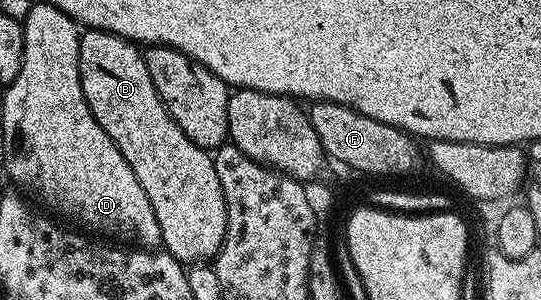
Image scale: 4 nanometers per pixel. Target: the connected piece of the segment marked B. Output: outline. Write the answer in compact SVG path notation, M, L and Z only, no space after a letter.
M87 29L79 39L79 74L85 99L97 123L113 139L117 151L125 155L125 163L133 167L133 175L137 175L141 187L145 187L145 195L149 195L149 203L153 203L153 215L157 215L157 227L161 227L162 248L184 263L210 262L219 254L227 222L225 195L221 191L221 179L217 179L215 158L177 127L153 87L153 79L149 79L149 67L145 67L140 46L116 33Z

